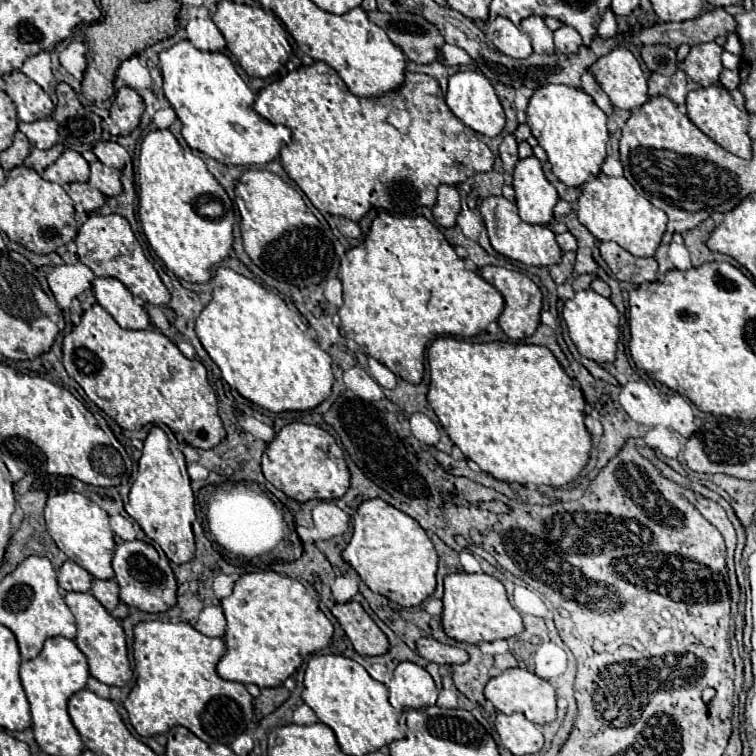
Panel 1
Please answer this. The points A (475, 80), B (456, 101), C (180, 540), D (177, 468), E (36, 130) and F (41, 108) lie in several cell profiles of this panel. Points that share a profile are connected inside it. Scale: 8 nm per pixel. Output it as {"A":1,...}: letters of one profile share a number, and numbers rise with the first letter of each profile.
{"A":1,"B":1,"C":2,"D":2,"E":3,"F":4}

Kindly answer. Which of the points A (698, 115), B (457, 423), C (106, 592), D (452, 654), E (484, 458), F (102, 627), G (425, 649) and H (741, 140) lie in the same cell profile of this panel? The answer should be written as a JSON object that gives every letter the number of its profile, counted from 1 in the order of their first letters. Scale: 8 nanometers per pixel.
{"A":1,"B":2,"C":3,"D":4,"E":2,"F":5,"G":4,"H":1}

